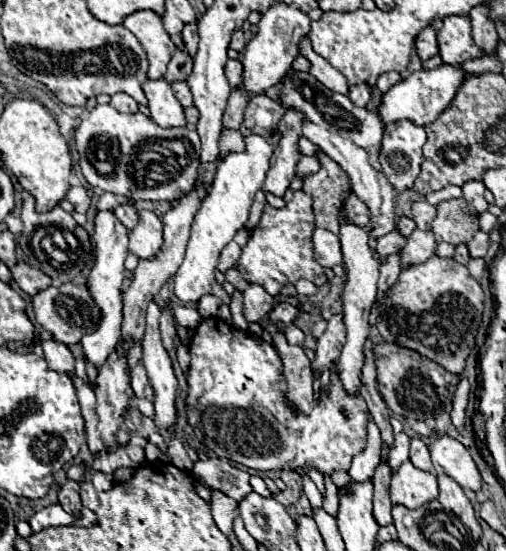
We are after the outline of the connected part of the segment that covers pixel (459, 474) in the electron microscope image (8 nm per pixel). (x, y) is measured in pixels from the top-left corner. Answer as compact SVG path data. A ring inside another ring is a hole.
M439 435L429 443L431 461L437 473L445 473L455 479L463 489L479 491L481 475L467 453L467 449L449 435Z

